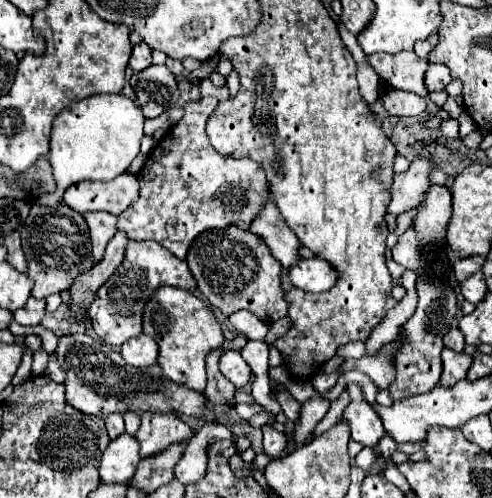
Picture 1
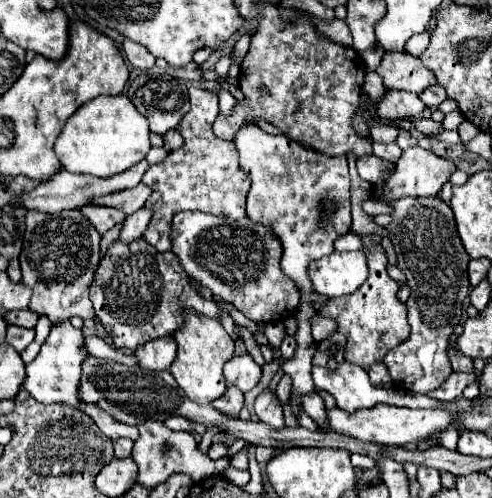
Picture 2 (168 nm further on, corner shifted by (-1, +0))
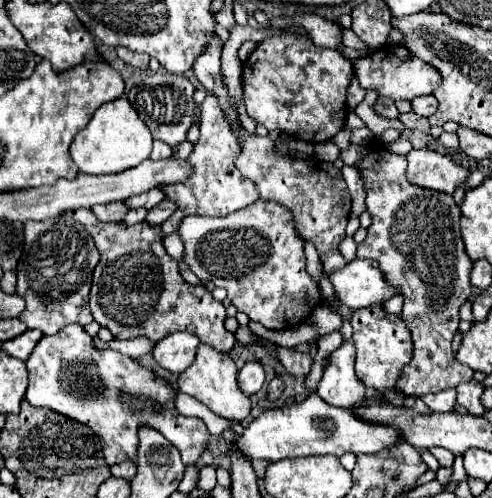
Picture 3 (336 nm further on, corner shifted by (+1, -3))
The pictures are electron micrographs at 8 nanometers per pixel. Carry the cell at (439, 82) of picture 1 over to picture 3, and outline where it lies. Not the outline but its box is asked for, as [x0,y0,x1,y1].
[412,95,438,117]

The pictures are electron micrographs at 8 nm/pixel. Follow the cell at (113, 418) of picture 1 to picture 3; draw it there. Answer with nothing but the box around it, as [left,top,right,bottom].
[110,459,136,481]

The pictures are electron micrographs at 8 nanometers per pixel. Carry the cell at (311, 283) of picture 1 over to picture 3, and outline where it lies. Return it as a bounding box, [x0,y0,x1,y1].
[328,259,396,309]

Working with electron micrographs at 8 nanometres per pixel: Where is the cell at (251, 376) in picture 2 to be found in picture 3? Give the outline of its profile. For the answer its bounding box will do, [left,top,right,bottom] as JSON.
[238,361,264,395]

